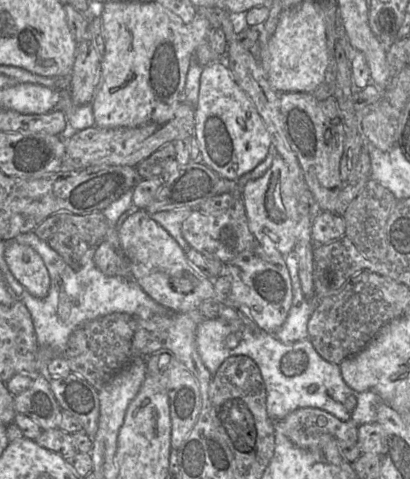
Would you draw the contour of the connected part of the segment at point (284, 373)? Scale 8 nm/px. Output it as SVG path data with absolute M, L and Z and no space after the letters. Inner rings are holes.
M222 306L219 318L238 331L243 328L243 338L237 347L230 349L230 355L247 356L259 367L266 389L267 413L272 420L281 420L298 408L314 407L356 426L376 422L378 408L385 401L376 392L357 392L350 388L342 377L340 365L323 359L309 338L283 343L275 334L251 331L244 328L237 311L228 306Z

